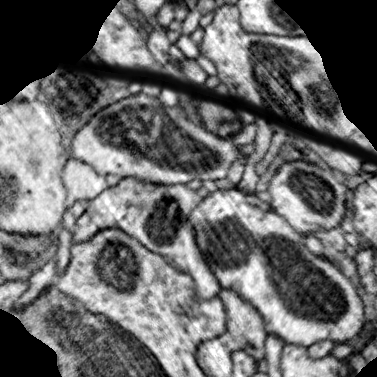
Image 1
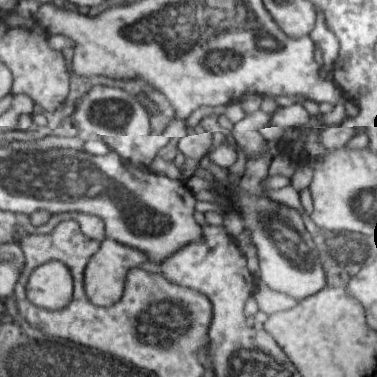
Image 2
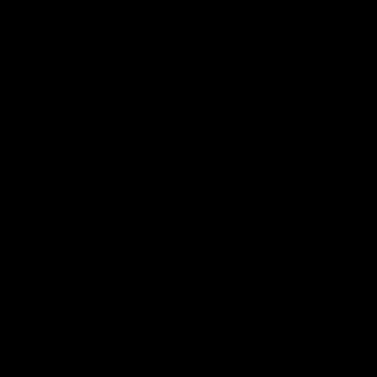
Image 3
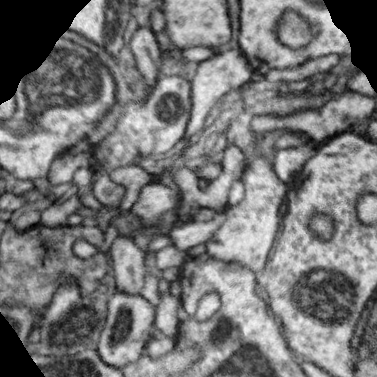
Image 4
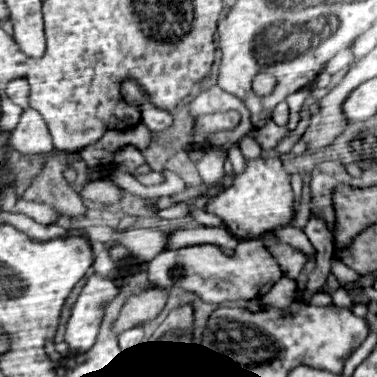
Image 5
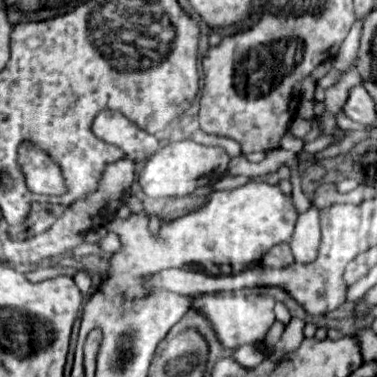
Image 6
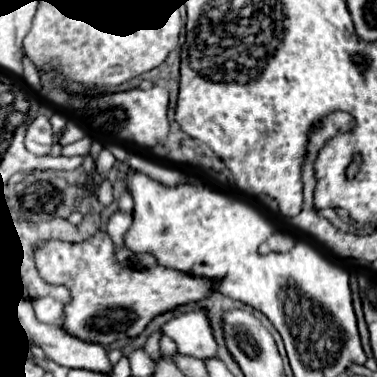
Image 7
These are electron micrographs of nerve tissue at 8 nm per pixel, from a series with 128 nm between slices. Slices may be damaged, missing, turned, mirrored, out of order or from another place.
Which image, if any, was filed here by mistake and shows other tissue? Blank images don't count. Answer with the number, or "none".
none

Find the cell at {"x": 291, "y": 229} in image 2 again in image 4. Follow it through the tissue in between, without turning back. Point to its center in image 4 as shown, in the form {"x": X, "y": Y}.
{"x": 129, "y": 319}

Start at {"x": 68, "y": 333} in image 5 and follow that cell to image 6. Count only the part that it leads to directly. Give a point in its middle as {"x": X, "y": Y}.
{"x": 236, "y": 225}

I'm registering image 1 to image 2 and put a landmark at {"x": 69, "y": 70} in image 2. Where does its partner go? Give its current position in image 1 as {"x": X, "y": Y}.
{"x": 367, "y": 188}

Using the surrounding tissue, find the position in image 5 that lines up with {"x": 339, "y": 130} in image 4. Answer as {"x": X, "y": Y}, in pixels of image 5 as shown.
{"x": 53, "y": 141}

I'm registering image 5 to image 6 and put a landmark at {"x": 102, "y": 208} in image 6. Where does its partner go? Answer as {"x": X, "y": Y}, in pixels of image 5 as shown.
{"x": 121, "y": 172}

